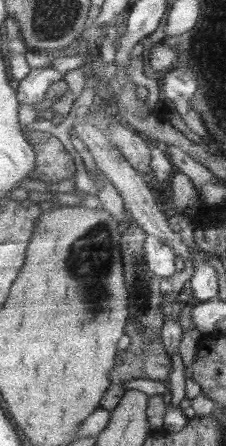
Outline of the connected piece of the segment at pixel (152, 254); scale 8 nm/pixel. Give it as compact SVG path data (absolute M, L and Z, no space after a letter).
M149 234L147 241L147 263L152 271L165 278L176 278L180 272L177 269L177 254L160 236Z

